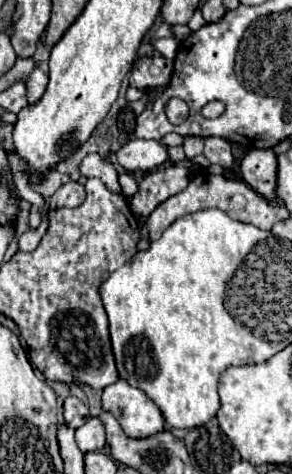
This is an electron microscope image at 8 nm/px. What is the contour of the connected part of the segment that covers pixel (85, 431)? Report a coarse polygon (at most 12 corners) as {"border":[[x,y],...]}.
{"border":[[91,417],[75,431],[83,453],[105,447],[105,427],[99,417]]}

